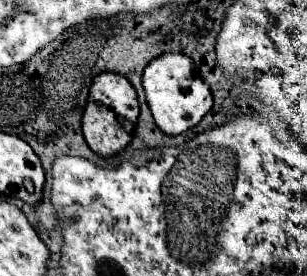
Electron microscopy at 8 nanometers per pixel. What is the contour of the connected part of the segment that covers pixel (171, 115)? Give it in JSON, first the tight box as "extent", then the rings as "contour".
{"extent":[143,53,213,137],"contour":[[[165,53],[157,59],[153,59],[143,73],[143,89],[147,95],[149,109],[153,113],[153,119],[157,127],[171,137],[183,135],[185,131],[193,129],[201,123],[201,119],[211,111],[213,97],[207,87],[197,75],[197,67],[193,61],[179,53]]]}

